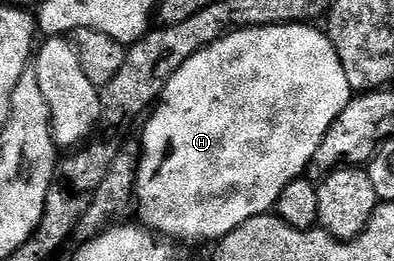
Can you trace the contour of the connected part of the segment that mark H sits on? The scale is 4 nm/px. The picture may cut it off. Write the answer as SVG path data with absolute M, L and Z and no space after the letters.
M312 24L264 25L226 33L206 49L191 55L191 59L187 59L187 63L183 63L183 67L179 67L179 71L171 75L167 87L161 92L160 104L152 110L151 116L144 122L145 134L142 135L141 141L139 140L135 194L135 213L137 209L138 215L141 216L140 224L150 231L156 231L165 239L174 237L177 241L216 243L231 231L235 231L235 227L247 223L247 219L270 212L276 206L279 195L283 195L283 187L306 176L315 151L319 151L319 143L323 143L331 123L335 123L343 107L347 107L347 103L353 100L354 96L355 90L351 87L351 83L347 83L347 71L343 71L343 63L339 63L339 55L331 43L328 32L321 30L320 33Z

